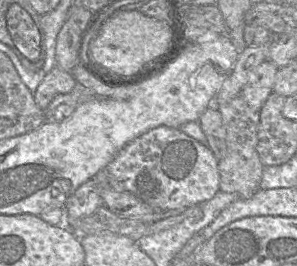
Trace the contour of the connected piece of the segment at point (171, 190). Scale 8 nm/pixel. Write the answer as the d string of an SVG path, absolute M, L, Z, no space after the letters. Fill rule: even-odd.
M159 126L149 130L123 147L105 170L114 190L132 193L160 211L188 208L220 191L218 159L208 146L179 128Z

